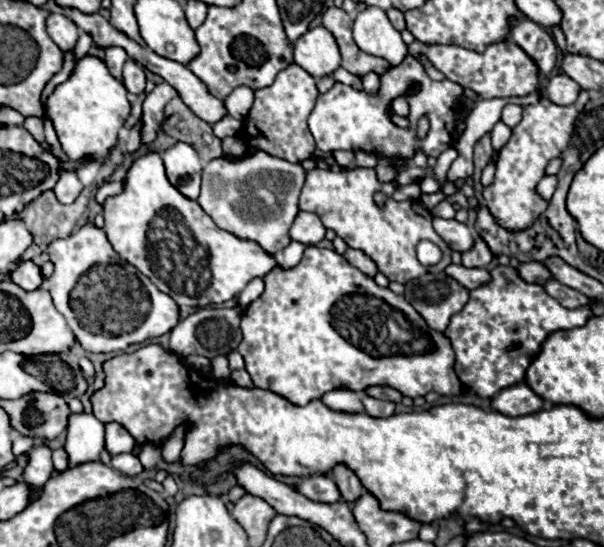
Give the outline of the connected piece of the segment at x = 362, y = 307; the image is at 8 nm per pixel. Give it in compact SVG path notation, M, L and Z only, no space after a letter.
M310 245L296 267L282 269L276 265L262 279L264 293L242 315L242 343L238 347L256 387L274 391L292 405L306 405L332 389L366 391L372 385L394 387L412 399L428 391L440 395L462 393L464 385L454 373L454 355L448 339L440 331L432 331L402 295L376 285L372 277L352 267L336 251Z

